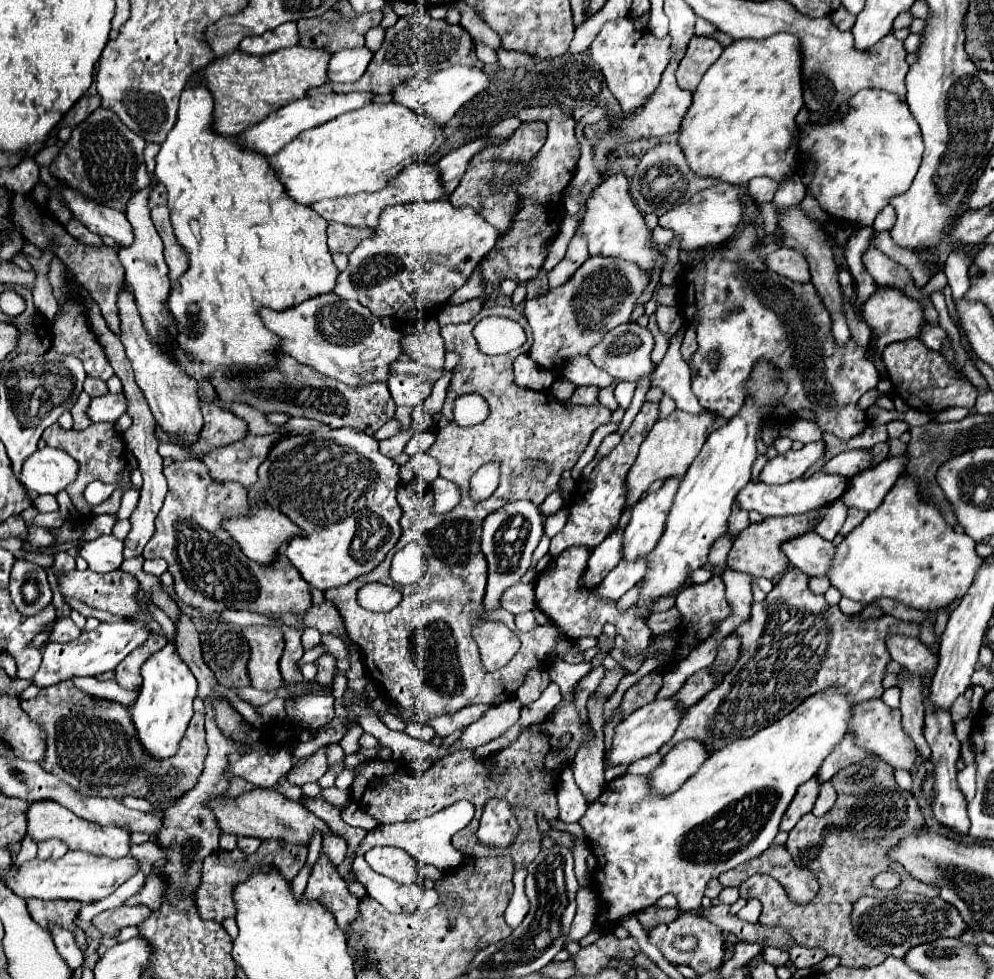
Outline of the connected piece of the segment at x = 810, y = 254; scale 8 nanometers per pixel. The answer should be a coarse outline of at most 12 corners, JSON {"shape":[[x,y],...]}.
{"shape":[[786,209],[782,243],[800,251],[832,315],[836,343],[850,331],[832,249],[818,221]]}

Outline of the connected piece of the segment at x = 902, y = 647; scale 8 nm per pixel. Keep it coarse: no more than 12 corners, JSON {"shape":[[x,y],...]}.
{"shape":[[890,635],[892,659],[910,675],[934,671],[936,655],[918,639]]}

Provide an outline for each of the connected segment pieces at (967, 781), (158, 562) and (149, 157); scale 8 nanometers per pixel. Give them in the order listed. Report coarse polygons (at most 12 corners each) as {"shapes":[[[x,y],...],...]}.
{"shapes":[[[966,765],[958,771],[958,787],[964,797],[974,799],[976,767]],[[164,559],[144,561],[144,571],[162,575],[166,571]],[[156,143],[144,149],[147,171],[154,173],[155,157],[160,149]]]}

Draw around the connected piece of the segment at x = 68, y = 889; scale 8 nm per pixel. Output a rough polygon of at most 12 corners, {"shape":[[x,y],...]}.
{"shape":[[70,851],[4,875],[22,899],[92,903],[138,871],[132,857]]}

